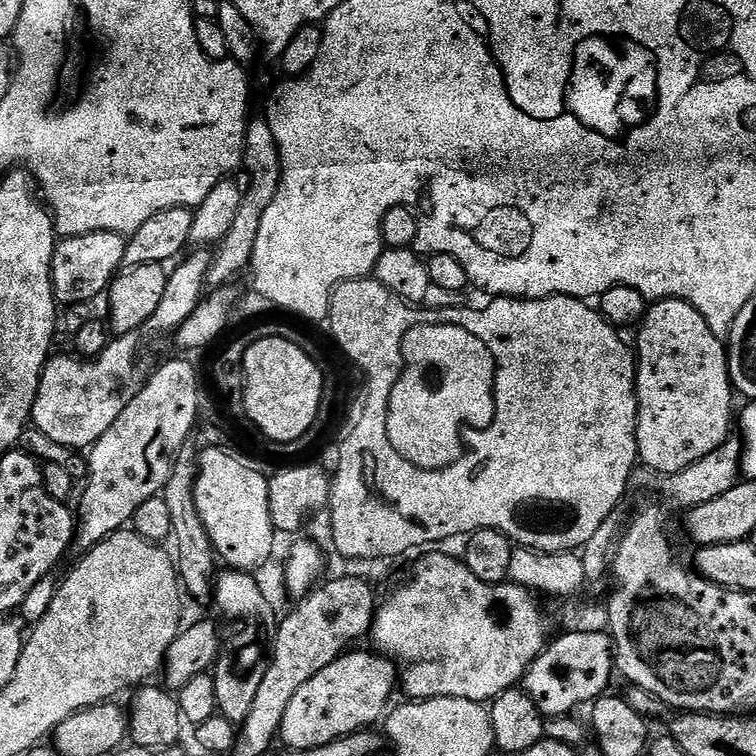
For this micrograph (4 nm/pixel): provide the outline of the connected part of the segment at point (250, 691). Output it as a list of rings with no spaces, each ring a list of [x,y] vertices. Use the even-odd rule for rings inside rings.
[[[236,568],[221,571],[216,577],[214,605],[226,619],[237,624],[236,633],[229,640],[227,637],[226,646],[221,647],[220,657],[214,665],[214,695],[218,698],[216,710],[237,726],[246,722],[250,710],[254,708],[254,698],[268,669],[270,649],[278,627],[278,615],[264,597],[256,578],[253,573],[240,572]]]

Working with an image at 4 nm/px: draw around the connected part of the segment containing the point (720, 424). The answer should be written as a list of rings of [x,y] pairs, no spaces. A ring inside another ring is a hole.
[[[666,299],[655,301],[644,313],[644,319],[639,325],[640,333],[636,336],[636,344],[634,343],[634,355],[636,357],[636,401],[638,402],[638,418],[636,419],[636,441],[638,442],[639,463],[644,464],[648,468],[653,468],[659,474],[671,474],[673,472],[681,472],[686,470],[686,466],[696,464],[702,458],[706,458],[706,454],[718,450],[718,446],[722,446],[722,442],[726,442],[730,433],[734,428],[734,412],[732,416],[732,396],[734,397],[734,389],[732,380],[728,376],[728,349],[725,341],[719,340],[714,334],[714,330],[710,330],[710,326],[706,326],[706,318],[702,318],[702,314],[698,314],[698,310],[690,306],[689,303],[682,302],[680,299]]]

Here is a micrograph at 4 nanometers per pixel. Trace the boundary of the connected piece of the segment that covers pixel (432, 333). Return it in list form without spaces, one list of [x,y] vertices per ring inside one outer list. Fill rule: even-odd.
[[[424,323],[415,324],[410,330],[406,332],[404,339],[402,340],[402,356],[403,365],[401,369],[401,376],[395,386],[388,390],[388,404],[386,410],[384,410],[384,427],[387,430],[387,438],[389,438],[394,450],[398,451],[398,454],[402,455],[404,461],[410,462],[416,468],[420,468],[424,471],[436,471],[438,469],[448,468],[459,460],[464,453],[464,429],[465,428],[480,431],[488,428],[492,425],[494,414],[496,413],[496,397],[495,397],[495,372],[496,363],[493,360],[493,355],[490,354],[489,347],[477,335],[470,333],[468,330],[462,329],[460,326],[450,326],[448,323]],[[430,371],[436,371],[440,374],[440,380],[438,386],[432,386],[428,383],[426,373]]]

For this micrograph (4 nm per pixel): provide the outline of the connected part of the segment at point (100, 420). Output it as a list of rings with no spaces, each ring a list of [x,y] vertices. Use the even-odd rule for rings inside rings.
[[[131,332],[125,336],[116,336],[109,339],[108,347],[95,358],[81,359],[79,355],[72,356],[53,355],[38,386],[36,401],[32,407],[31,423],[52,444],[61,444],[64,448],[91,449],[92,445],[106,434],[120,414],[123,413],[130,397],[133,395],[136,384],[136,367],[140,364],[140,339],[137,333]]]

